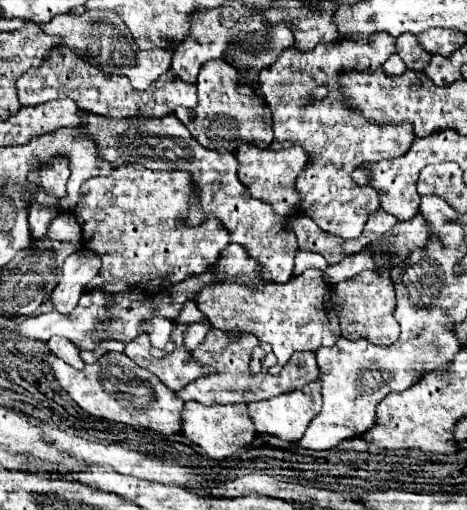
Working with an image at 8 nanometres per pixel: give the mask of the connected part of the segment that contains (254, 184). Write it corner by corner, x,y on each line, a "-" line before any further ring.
240,145
236,151
238,161
238,179
248,187
252,197
268,203
276,209
276,215
296,215
296,207
300,205
300,195
296,195
296,179
300,177
300,171
304,165
308,165
310,157
302,147
288,147
288,149
260,149
256,145

